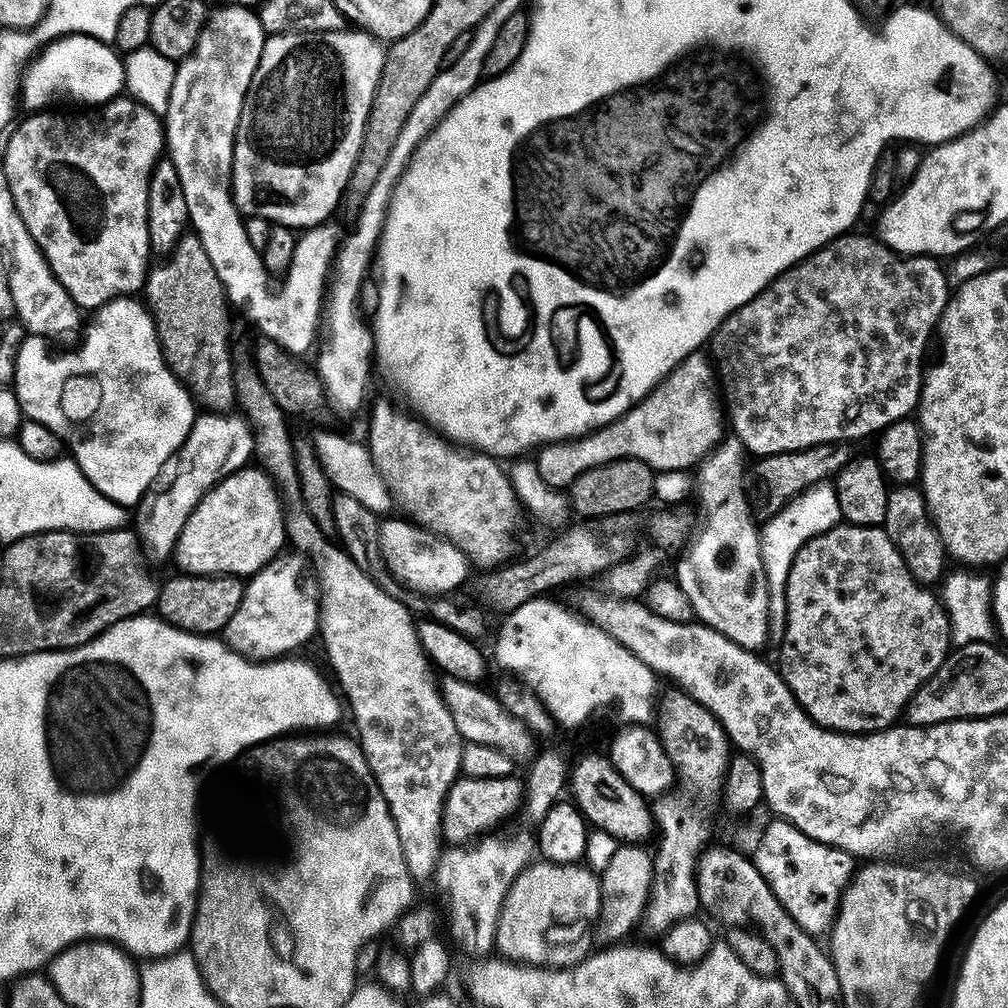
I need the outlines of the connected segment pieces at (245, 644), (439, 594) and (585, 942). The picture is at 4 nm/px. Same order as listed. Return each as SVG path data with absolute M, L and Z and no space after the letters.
M284 564L284 568L272 568L272 572L262 569L257 576L251 577L238 614L234 614L224 628L224 644L253 662L271 662L299 653L296 651L303 644L315 641L320 630L320 601L318 596L308 596L308 592L304 592L306 580L300 578L296 572L288 572L288 564Z
M407 519L383 521L380 528L380 544L378 551L385 566L392 573L393 579L403 585L409 593L415 593L425 598L448 598L451 592L456 592L464 583L469 583L468 568L470 561L449 541L422 528Z
M533 862L512 883L496 931L496 948L509 962L533 968L575 968L594 948L594 929L600 919L600 876L580 864Z

